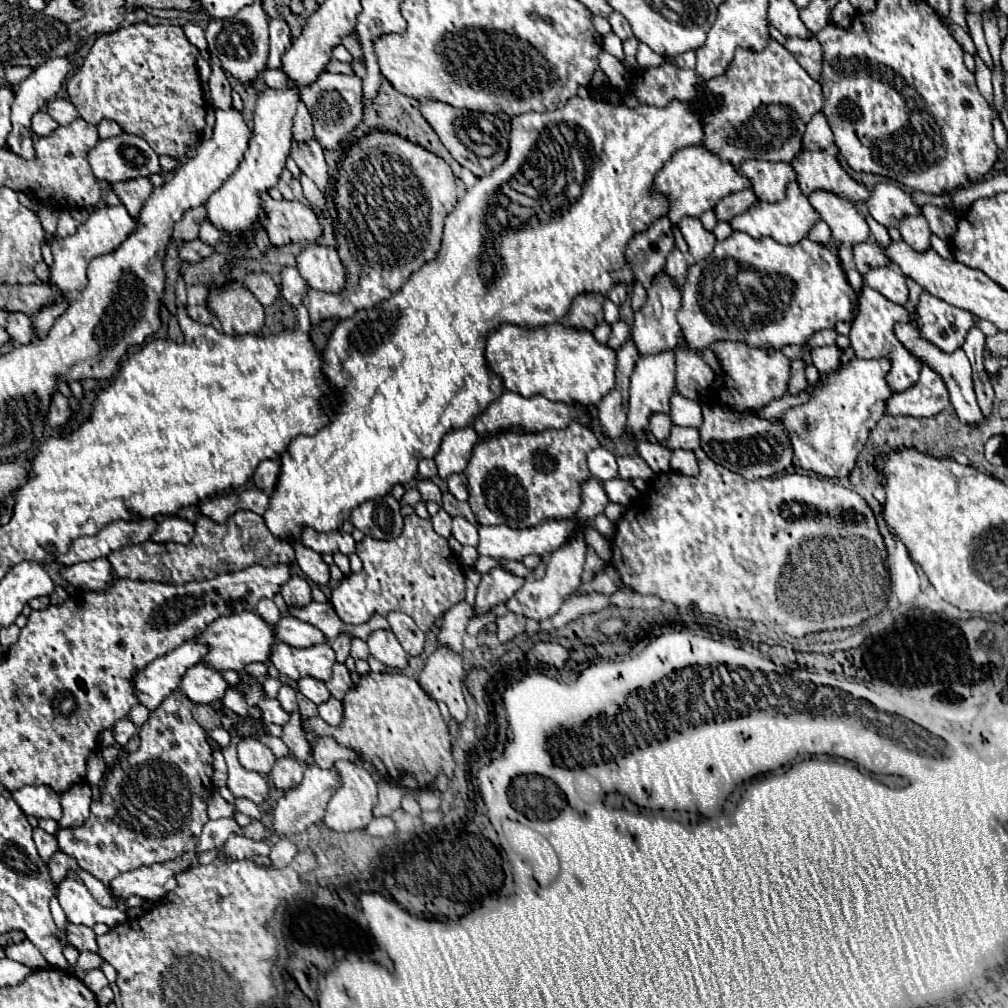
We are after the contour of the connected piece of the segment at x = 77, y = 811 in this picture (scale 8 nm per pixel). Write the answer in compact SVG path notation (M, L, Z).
M86 783L70 787L70 791L66 791L62 795L64 815L58 821L58 829L82 827L82 823L88 819L90 803L92 803L92 791L90 791L90 787Z

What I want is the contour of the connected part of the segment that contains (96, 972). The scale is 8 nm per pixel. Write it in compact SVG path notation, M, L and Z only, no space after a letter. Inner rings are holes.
M92 969L82 981L84 981L84 985L86 985L90 991L94 991L94 993L98 993L102 987L108 985L108 979L106 979L106 975L104 975L100 969Z

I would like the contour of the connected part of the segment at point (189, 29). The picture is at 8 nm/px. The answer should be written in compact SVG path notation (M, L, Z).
M192 23L184 25L184 33L186 33L186 37L190 39L190 43L194 43L198 49L204 49L204 47L206 47L204 31L202 31L198 25L192 25Z

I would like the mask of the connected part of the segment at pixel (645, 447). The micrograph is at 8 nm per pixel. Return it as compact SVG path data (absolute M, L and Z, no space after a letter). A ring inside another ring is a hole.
M638 441L638 455L654 469L654 473L664 473L670 469L670 447L664 447L660 443L650 441Z

